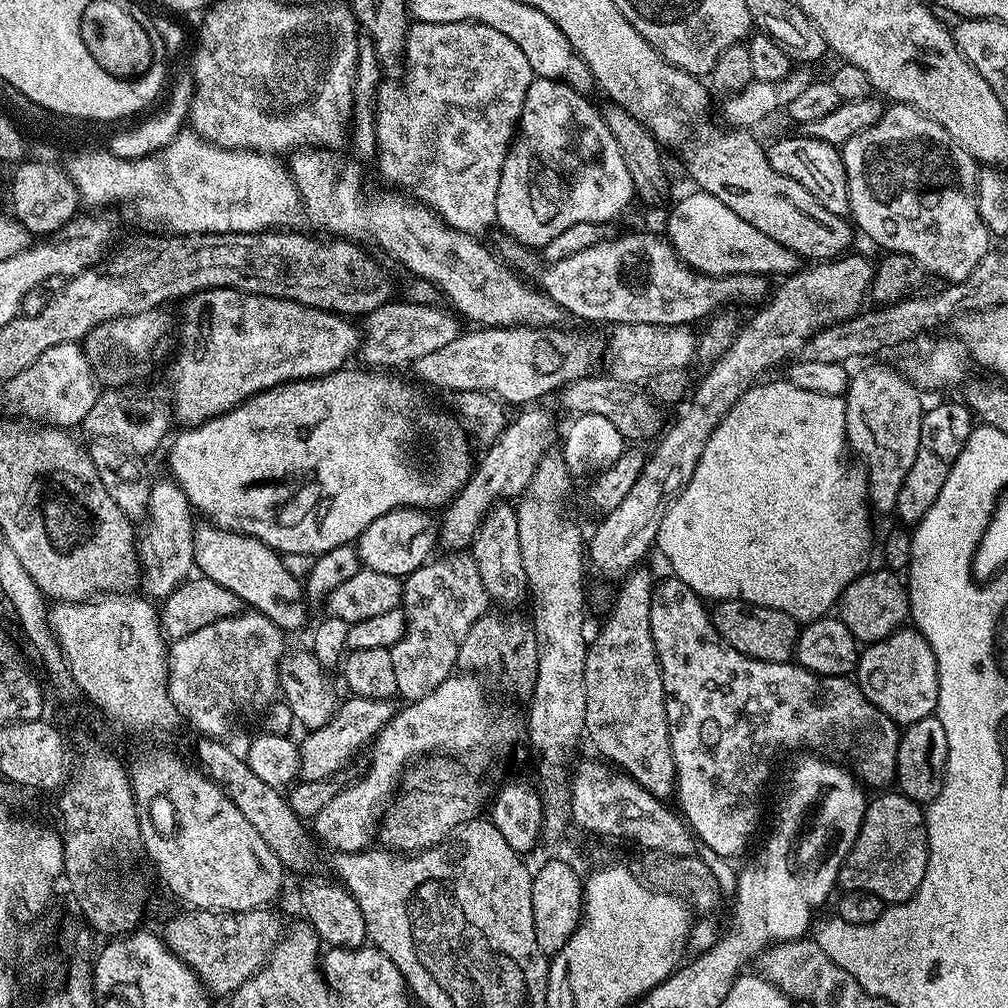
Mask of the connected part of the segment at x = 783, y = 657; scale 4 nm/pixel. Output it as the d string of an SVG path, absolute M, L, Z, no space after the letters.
M723 600L713 607L710 615L720 636L728 645L734 646L734 650L755 660L775 664L787 664L793 659L801 625L790 614L745 600Z

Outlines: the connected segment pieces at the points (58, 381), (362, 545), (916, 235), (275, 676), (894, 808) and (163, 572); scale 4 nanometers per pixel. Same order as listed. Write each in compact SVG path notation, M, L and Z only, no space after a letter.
M77 341L62 342L58 346L50 346L22 374L14 374L10 382L2 385L4 404L9 413L19 414L32 422L44 426L72 430L83 425L86 414L94 407L98 395L96 373L88 355Z
M423 507L395 508L382 514L382 518L374 518L374 522L366 526L366 530L354 544L361 565L370 570L378 570L378 574L403 578L428 563L435 553L432 551L437 551L438 548L438 520L424 511Z
M893 103L885 107L882 118L878 118L874 126L845 142L842 155L850 194L850 216L859 231L861 228L888 252L901 252L914 258L925 273L932 275L933 272L948 284L957 284L974 274L990 251L990 233L978 214L978 161L957 140L950 138L938 122L909 104Z
M241 611L194 630L186 638L175 641L168 649L168 693L177 713L184 716L208 738L228 738L243 720L267 713L280 692L280 659L286 651L285 633L261 612Z
M896 790L879 793L867 803L863 824L858 838L851 848L851 854L843 862L839 872L838 884L843 891L870 892L889 905L908 901L921 885L928 865L928 833L925 813L921 805Z
M165 478L153 483L148 515L137 529L137 563L144 574L142 590L147 597L164 599L193 573L196 526L192 524L192 516L191 504L176 481Z

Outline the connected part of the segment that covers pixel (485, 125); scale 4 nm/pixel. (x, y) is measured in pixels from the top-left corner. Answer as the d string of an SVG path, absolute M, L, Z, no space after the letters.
M413 23L408 30L408 36L404 39L404 54L402 57L402 73L404 72L404 88L396 84L384 84L376 92L374 99L374 111L376 114L376 147L375 167L380 167L384 175L385 185L391 186L395 191L416 200L419 204L425 204L436 215L441 216L452 228L462 230L466 234L477 238L483 237L483 232L488 227L496 224L498 214L498 182L502 178L502 166L508 157L508 149L511 148L513 139L518 131L522 106L526 102L526 90L530 90L533 82L532 67L526 62L526 54L518 50L506 34L498 34L498 30L490 30L485 24L425 24Z

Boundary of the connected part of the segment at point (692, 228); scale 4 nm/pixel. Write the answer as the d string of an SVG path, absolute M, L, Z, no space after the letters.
M692 192L673 208L666 224L667 239L678 258L691 269L707 276L754 273L765 278L785 278L801 269L802 260L796 252L739 218L709 192Z

